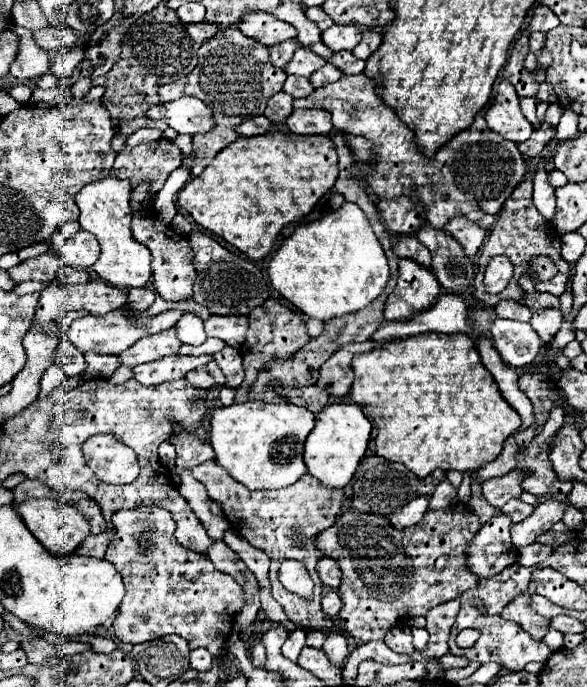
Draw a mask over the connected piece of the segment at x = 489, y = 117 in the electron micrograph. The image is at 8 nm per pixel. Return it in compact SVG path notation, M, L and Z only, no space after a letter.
M501 81L497 85L497 93L495 93L493 105L485 113L485 121L491 131L515 143L527 141L533 131L531 123L521 113L519 97L509 81Z

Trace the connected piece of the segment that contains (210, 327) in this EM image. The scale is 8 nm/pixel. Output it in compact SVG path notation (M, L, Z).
M213 315L211 319L205 321L205 333L207 337L221 339L229 347L241 347L241 343L245 341L245 333L247 333L247 317Z

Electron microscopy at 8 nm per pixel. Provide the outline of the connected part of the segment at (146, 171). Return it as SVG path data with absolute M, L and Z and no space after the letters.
M159 139L158 142L141 144L135 147L123 147L115 159L115 175L119 179L129 179L131 187L139 181L151 181L151 193L157 193L171 171L179 167L183 155L173 141Z

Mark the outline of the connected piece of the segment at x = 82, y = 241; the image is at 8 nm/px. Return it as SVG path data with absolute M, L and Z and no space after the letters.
M77 231L69 239L61 237L59 233L54 233L51 238L51 248L63 257L65 265L83 267L83 269L91 267L99 257L97 239L87 231Z

